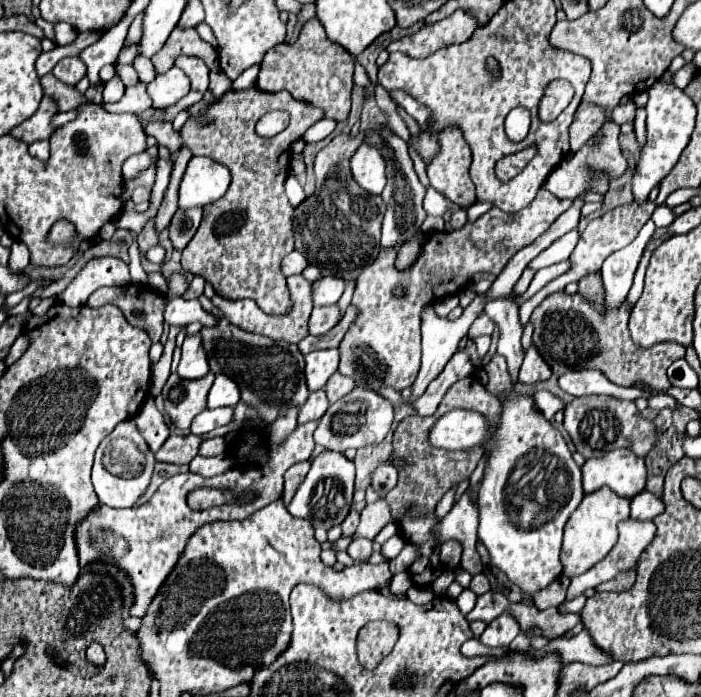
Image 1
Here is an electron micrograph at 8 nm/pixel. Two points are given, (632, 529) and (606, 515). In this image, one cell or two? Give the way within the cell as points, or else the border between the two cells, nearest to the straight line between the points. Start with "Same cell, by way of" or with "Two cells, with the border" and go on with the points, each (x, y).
Two cells, with the border (569, 579), (587, 572), (592, 566), (599, 564), (600, 560), (603, 560), (608, 555), (608, 552), (616, 545), (619, 538), (618, 524), (629, 517)

